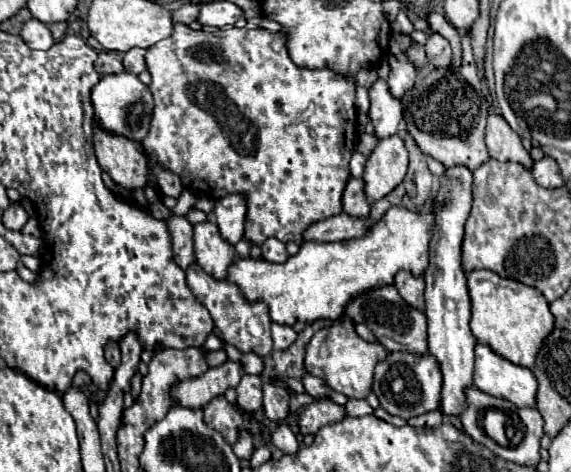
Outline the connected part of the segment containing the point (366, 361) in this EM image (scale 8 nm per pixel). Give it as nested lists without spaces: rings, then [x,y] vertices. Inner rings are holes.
[[[346,318],[336,322],[332,328],[316,332],[306,348],[306,370],[320,376],[328,388],[346,394],[348,398],[366,398],[372,388],[374,366],[386,358],[386,348],[382,344],[364,342],[356,332],[354,324]]]

